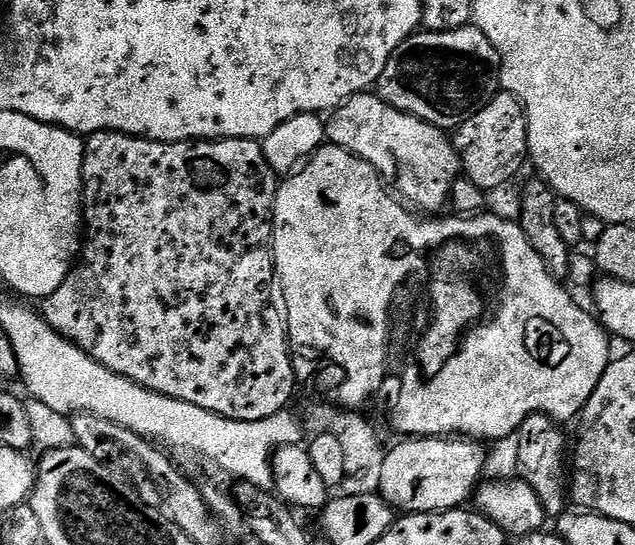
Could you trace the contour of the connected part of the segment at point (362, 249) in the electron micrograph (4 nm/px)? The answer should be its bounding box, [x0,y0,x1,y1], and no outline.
[273,144,611,444]

